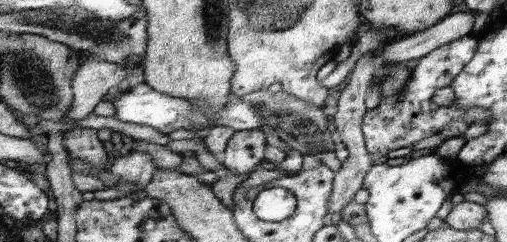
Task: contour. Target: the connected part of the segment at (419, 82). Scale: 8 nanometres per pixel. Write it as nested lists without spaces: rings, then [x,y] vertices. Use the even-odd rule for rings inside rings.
[[[476,32],[464,35],[462,38],[429,52],[411,64],[411,80],[406,82],[406,87],[400,93],[380,102],[376,108],[367,110],[363,117],[362,132],[365,148],[372,157],[387,156],[393,150],[412,146],[424,138],[440,133],[444,127],[454,121],[468,123],[468,126],[476,121],[484,123],[490,121],[488,109],[440,107],[434,102],[435,93],[442,88],[451,87],[455,76],[458,76],[462,69],[475,58],[478,44],[479,39]]]

